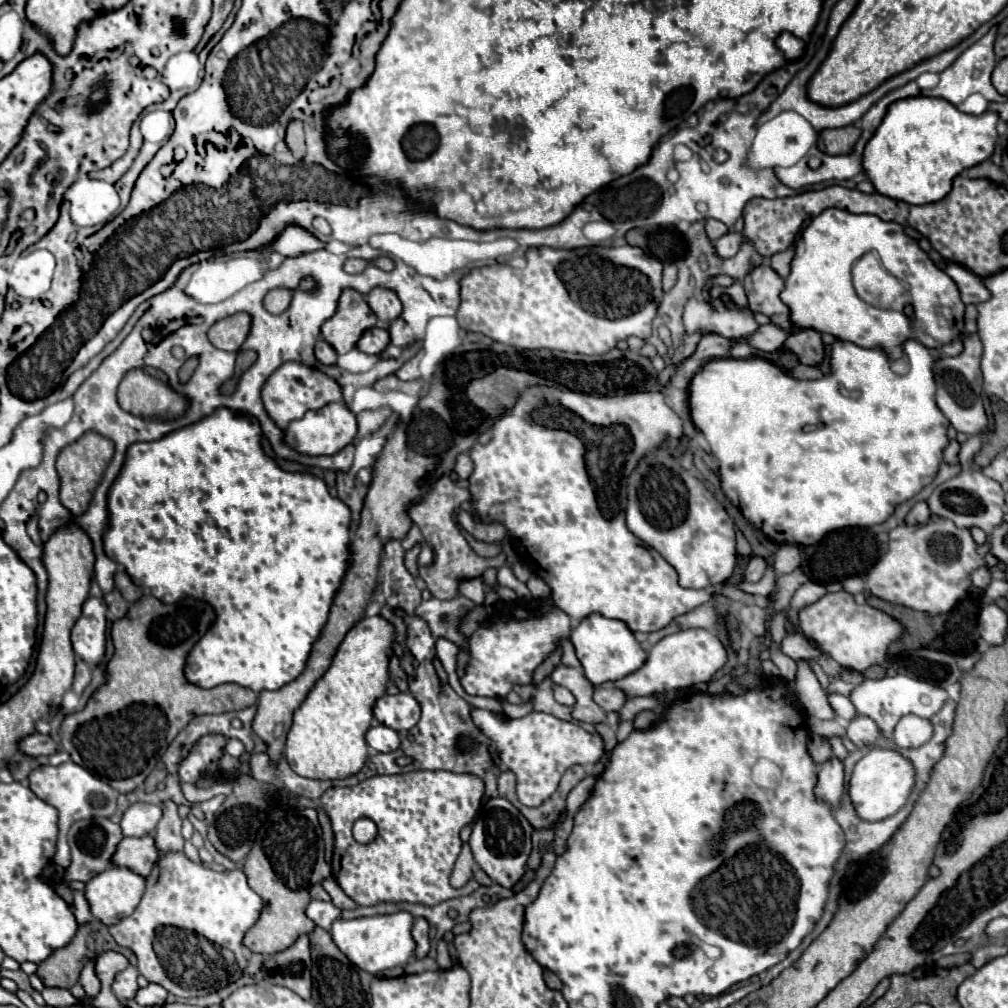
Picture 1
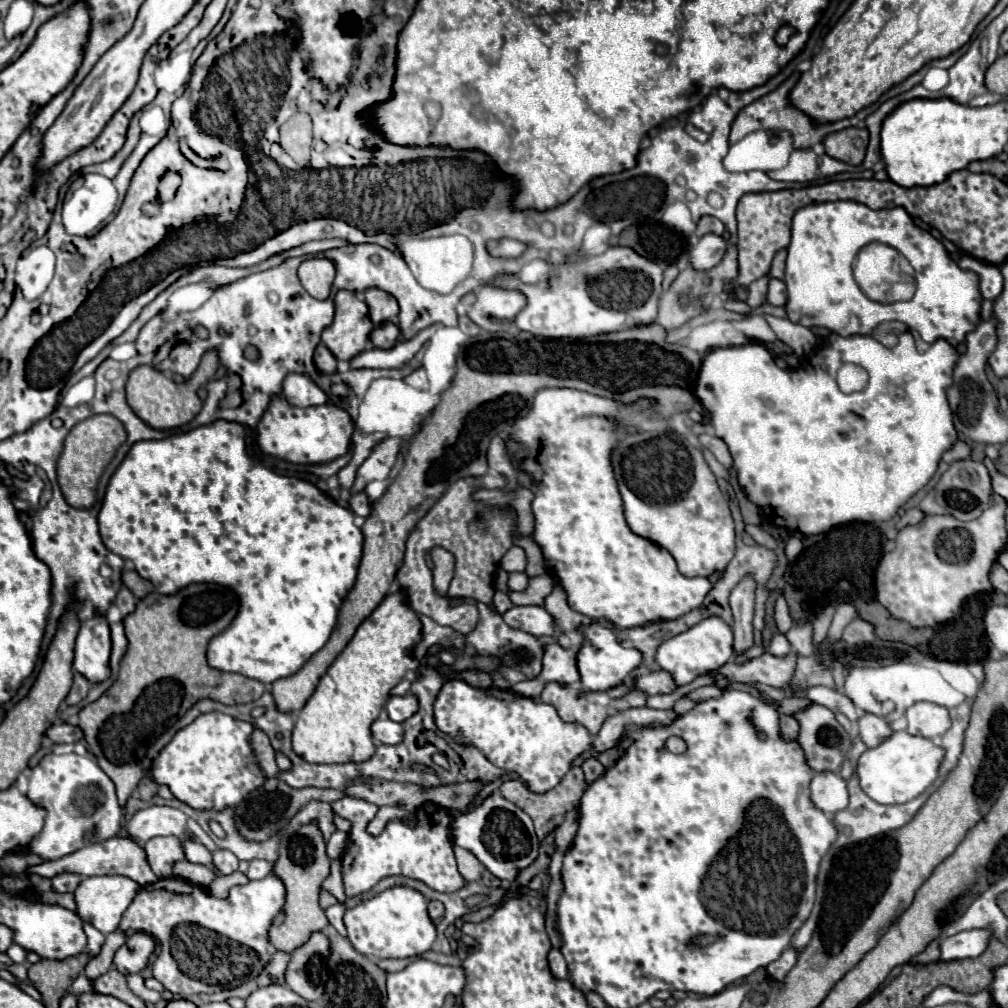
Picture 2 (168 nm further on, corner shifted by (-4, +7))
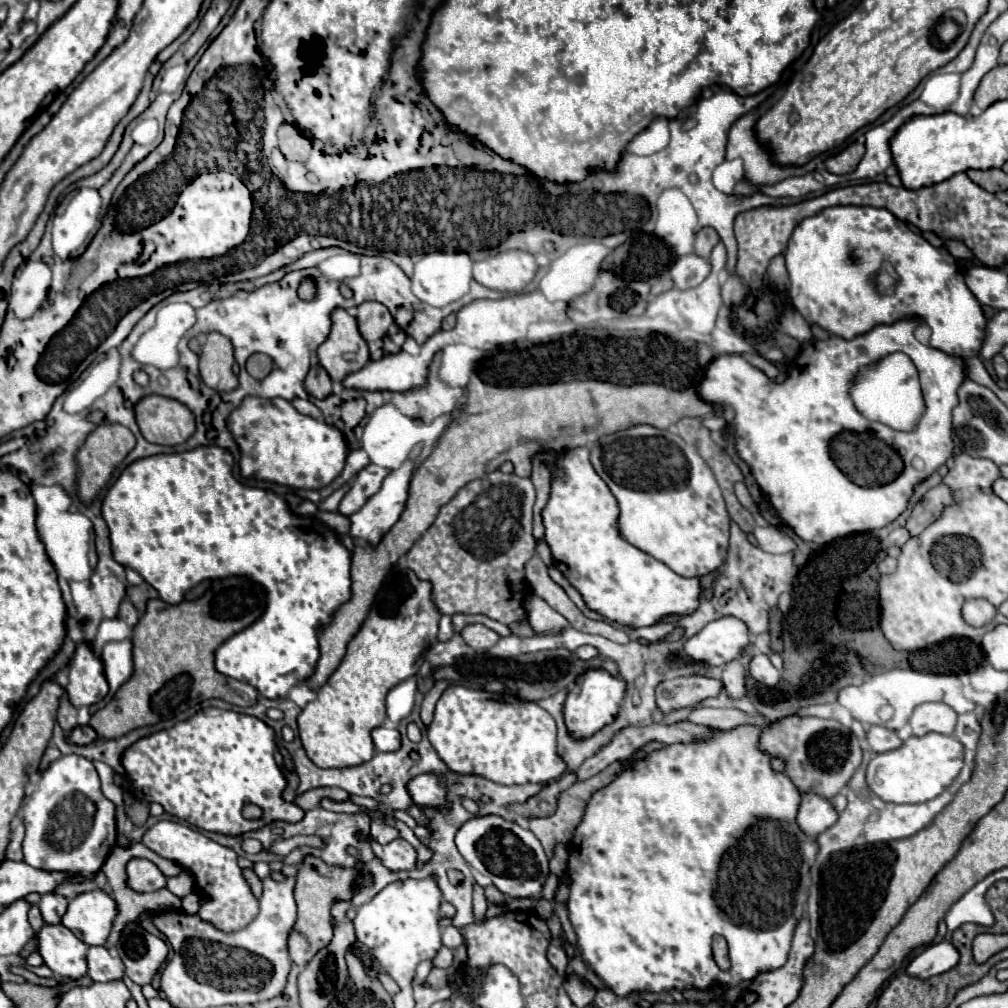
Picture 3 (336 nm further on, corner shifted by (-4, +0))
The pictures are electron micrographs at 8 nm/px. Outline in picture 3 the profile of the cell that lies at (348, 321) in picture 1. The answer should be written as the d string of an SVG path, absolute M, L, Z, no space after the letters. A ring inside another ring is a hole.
M346 309L332 311L332 331L318 347L320 365L328 371L332 381L342 381L348 373L362 369L370 361L368 343L358 331L358 323Z

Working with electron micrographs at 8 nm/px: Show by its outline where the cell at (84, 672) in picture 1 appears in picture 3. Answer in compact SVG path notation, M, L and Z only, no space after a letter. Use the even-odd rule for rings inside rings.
M64 697L58 709L58 723L66 733L76 727L76 715L78 715L78 707L72 707L72 703L68 703L68 697Z

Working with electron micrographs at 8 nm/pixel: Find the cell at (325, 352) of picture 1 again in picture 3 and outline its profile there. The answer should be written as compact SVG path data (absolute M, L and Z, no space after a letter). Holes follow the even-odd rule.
M314 363L310 367L310 373L308 373L306 381L304 381L304 387L312 397L324 399L324 397L328 397L332 393L332 379L330 379L330 375L324 371L324 367L320 363Z

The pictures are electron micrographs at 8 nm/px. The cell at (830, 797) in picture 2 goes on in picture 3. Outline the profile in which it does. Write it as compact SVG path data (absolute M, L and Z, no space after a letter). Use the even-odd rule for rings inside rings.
M816 793L802 795L802 803L798 809L798 825L806 835L818 837L832 823L836 823L836 819L838 811L830 799L824 799L822 795Z

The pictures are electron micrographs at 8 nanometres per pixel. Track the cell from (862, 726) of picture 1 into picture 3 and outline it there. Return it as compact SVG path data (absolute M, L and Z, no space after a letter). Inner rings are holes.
M872 725L866 731L866 739L868 739L868 745L874 753L892 751L892 749L898 749L902 745L902 739L894 731L890 731L886 727L880 727L880 725Z

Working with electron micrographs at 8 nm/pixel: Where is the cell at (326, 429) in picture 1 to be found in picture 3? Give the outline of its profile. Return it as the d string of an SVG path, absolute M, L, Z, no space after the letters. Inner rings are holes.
M246 397L242 405L230 413L228 429L240 445L242 475L280 485L300 489L326 487L340 475L348 455L348 443L340 429L298 413L286 399Z

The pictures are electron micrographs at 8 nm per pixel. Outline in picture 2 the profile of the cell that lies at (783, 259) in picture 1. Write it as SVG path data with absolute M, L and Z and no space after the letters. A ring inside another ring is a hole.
M786 250L776 252L774 262L772 262L772 270L770 270L770 276L772 276L772 278L784 280L784 260L786 260Z

